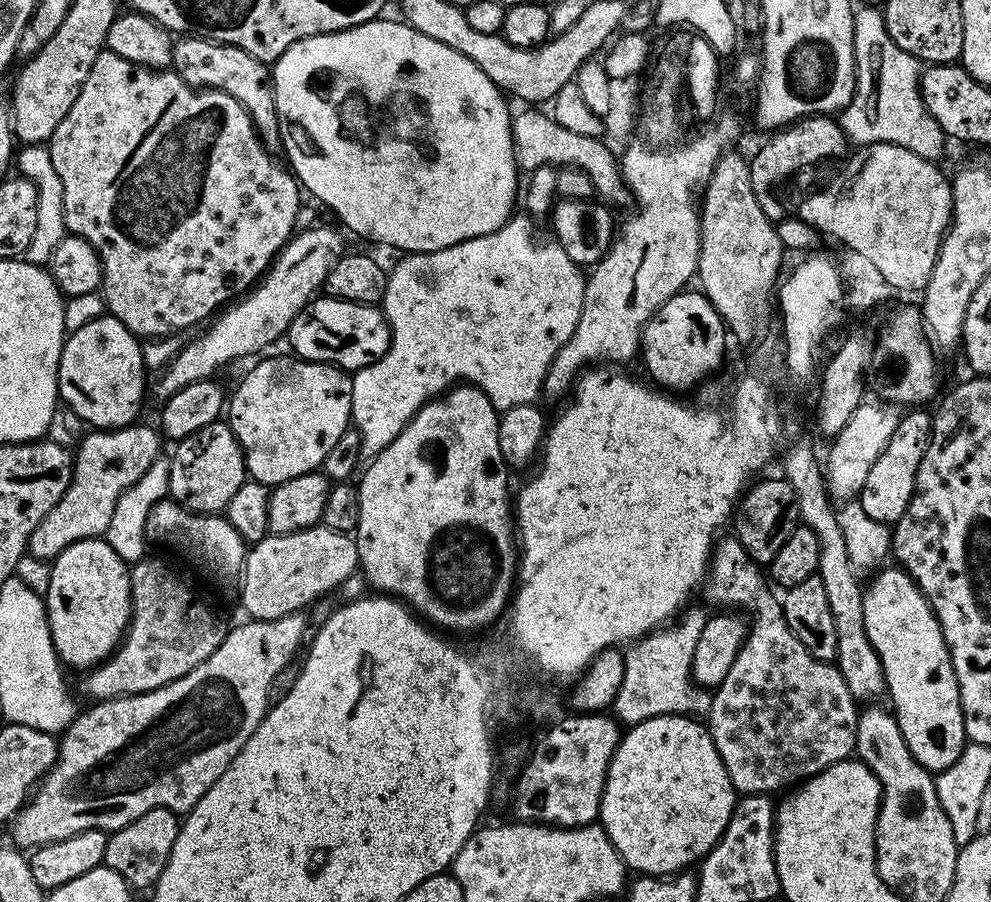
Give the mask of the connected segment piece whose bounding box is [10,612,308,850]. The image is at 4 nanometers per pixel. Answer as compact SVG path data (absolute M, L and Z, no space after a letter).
M292 612L277 620L249 619L248 624L240 624L237 628L229 627L225 631L224 641L220 643L218 650L214 650L214 654L210 654L210 658L206 658L206 662L194 666L194 670L190 670L190 674L186 674L153 692L143 692L137 696L115 696L112 700L93 703L88 706L92 708L86 709L85 712L83 709L77 715L75 722L59 737L56 763L44 775L43 780L36 785L28 803L11 821L10 829L12 828L13 836L11 839L21 849L28 850L33 846L58 842L62 838L70 838L74 834L82 834L86 830L94 830L95 828L109 834L114 833L122 826L134 822L134 818L142 818L142 814L146 814L146 810L168 808L177 814L187 814L206 794L206 790L210 790L210 786L214 786L214 782L218 782L218 778L222 778L222 774L226 774L230 762L234 762L234 758L238 758L242 746L246 746L246 742L250 742L250 734L254 734L254 730L258 730L258 726L264 721L264 716L270 707L270 701L273 699L272 683L279 678L280 671L291 662L292 655L299 650L300 639L303 638L304 631L308 628L306 617L304 612Z

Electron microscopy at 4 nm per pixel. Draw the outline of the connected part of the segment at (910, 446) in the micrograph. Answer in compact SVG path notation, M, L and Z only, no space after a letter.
M924 410L909 412L912 412L909 416L901 415L900 425L894 430L894 434L890 434L890 442L886 442L882 454L878 454L878 462L874 462L874 466L870 466L870 474L866 478L866 482L862 482L862 490L858 497L862 509L870 518L889 526L895 526L902 518L902 514L906 514L906 506L910 506L910 498L914 494L916 485L918 466L922 462L922 454L926 454L926 446L930 442L932 433L932 416L929 413L924 413Z

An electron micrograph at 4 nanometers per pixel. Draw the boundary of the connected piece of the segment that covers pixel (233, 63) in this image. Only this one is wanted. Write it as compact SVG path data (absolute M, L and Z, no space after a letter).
M185 35L172 45L171 67L191 88L216 88L219 92L230 94L230 98L238 101L250 114L261 144L272 150L281 147L280 119L272 93L272 73L265 61L254 58L254 54L246 54L246 50L238 46L218 44L202 36Z

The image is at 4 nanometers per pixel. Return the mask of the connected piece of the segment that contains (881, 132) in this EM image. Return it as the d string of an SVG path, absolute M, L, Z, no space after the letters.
M879 7L860 8L854 12L854 58L856 59L856 89L852 101L839 113L838 123L844 129L849 141L867 146L890 142L898 146L906 146L914 154L936 162L944 152L946 137L939 128L938 122L930 115L923 98L920 96L921 61L914 59L906 50L902 50L890 38L884 25L884 14Z

